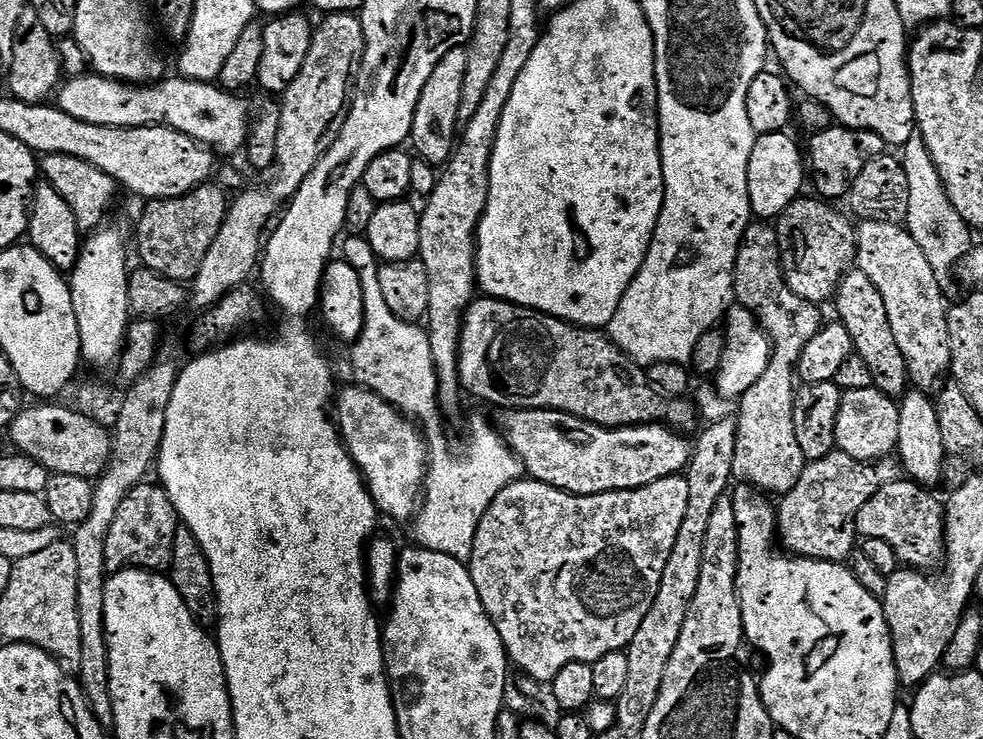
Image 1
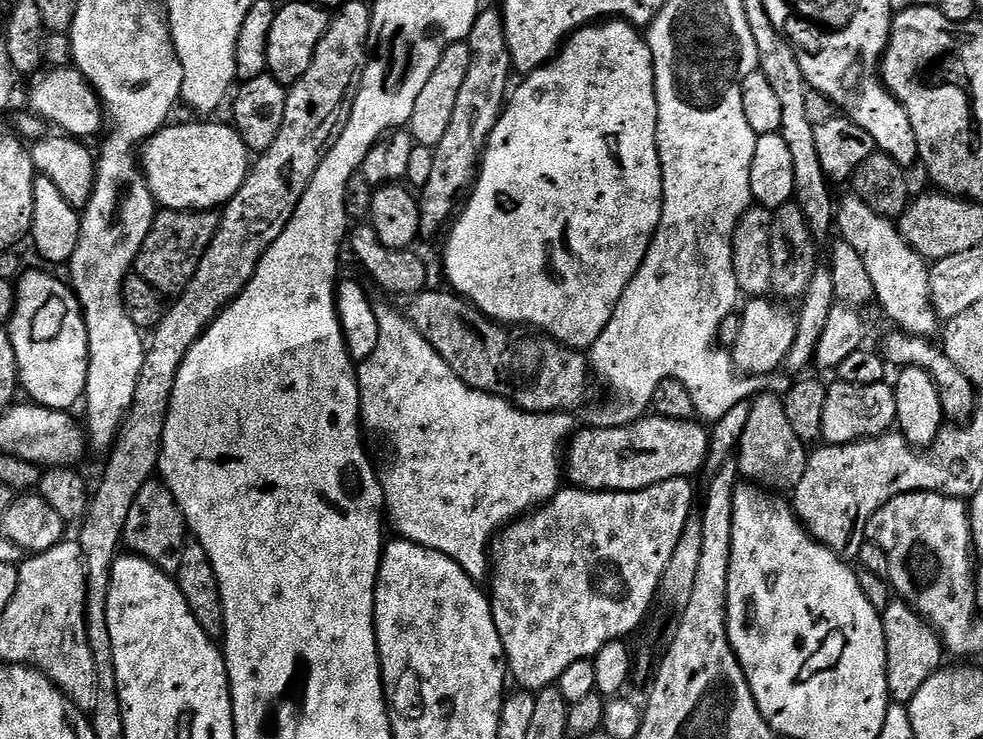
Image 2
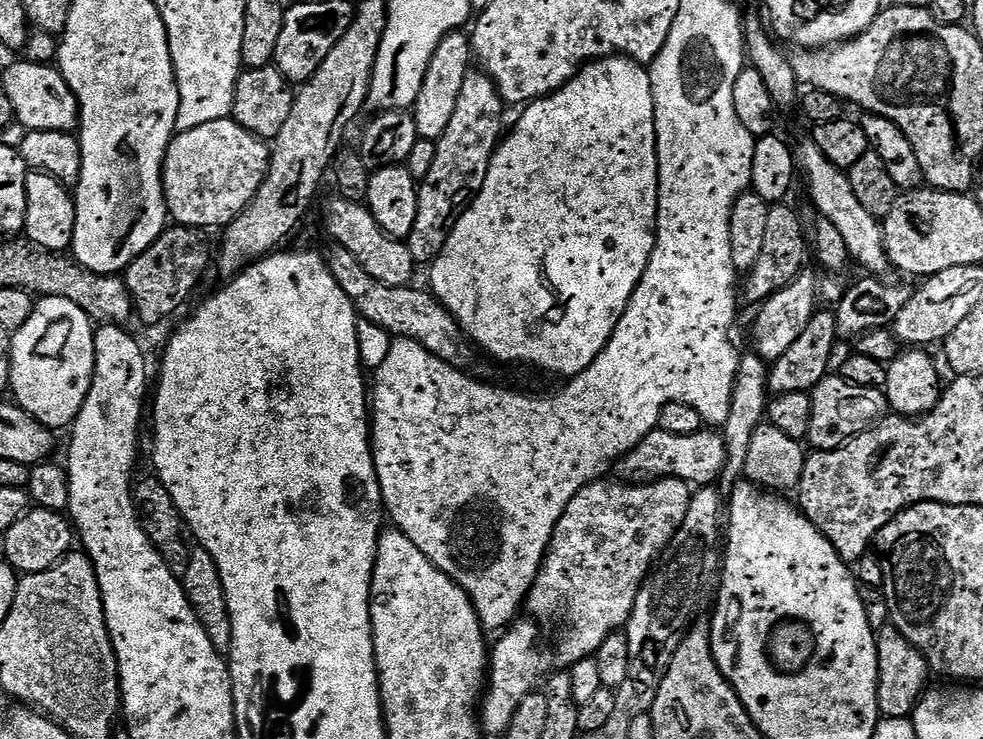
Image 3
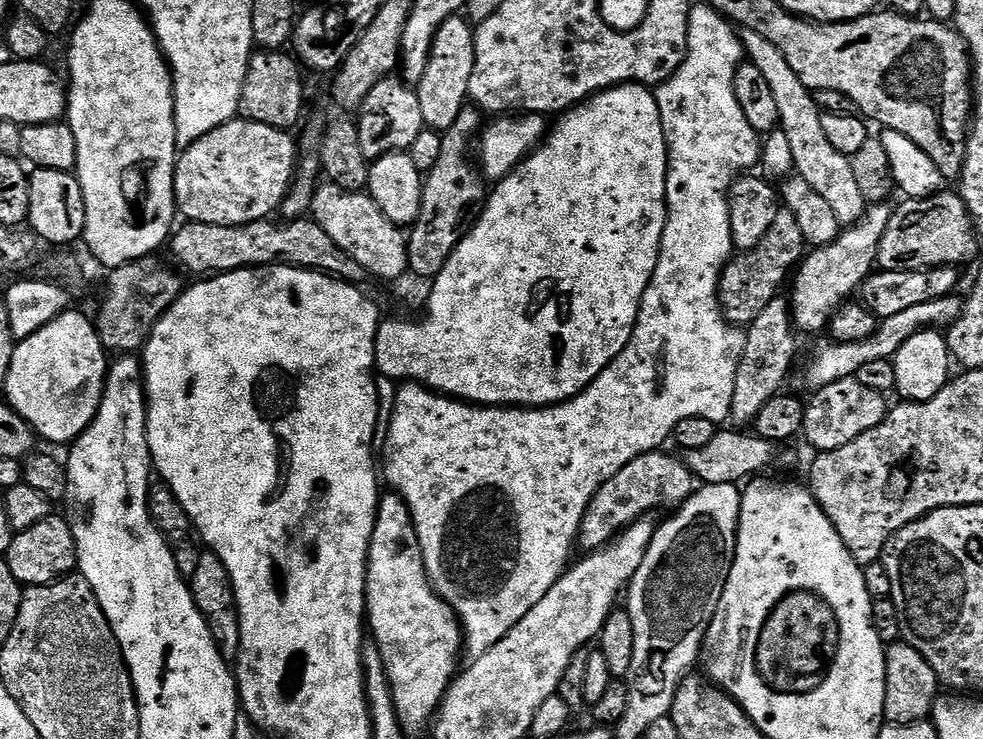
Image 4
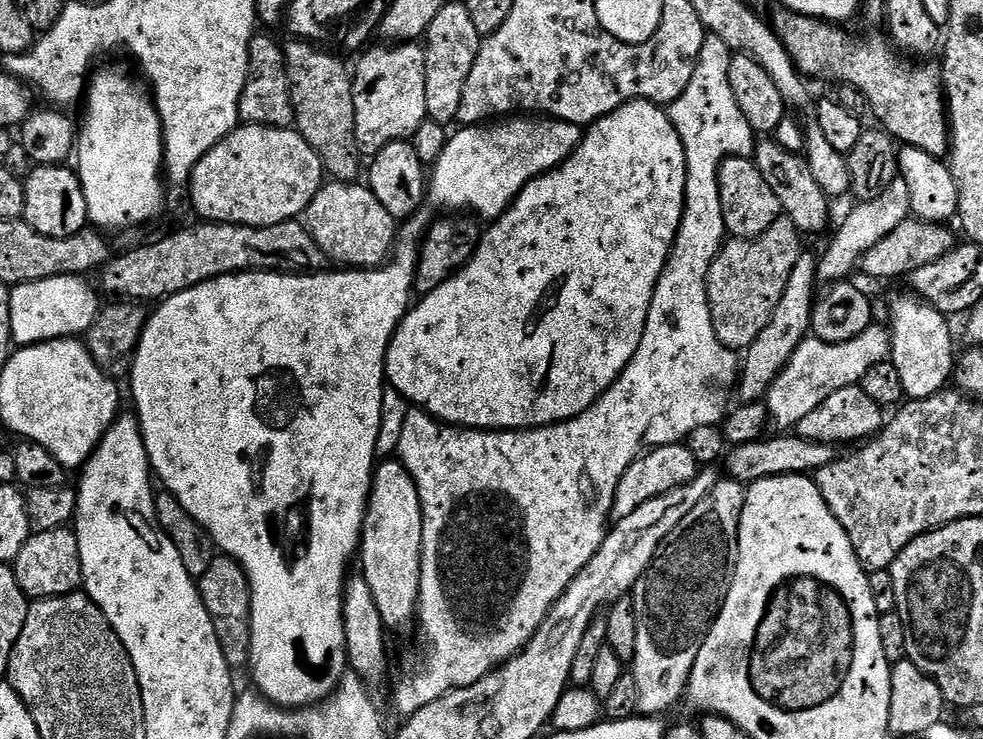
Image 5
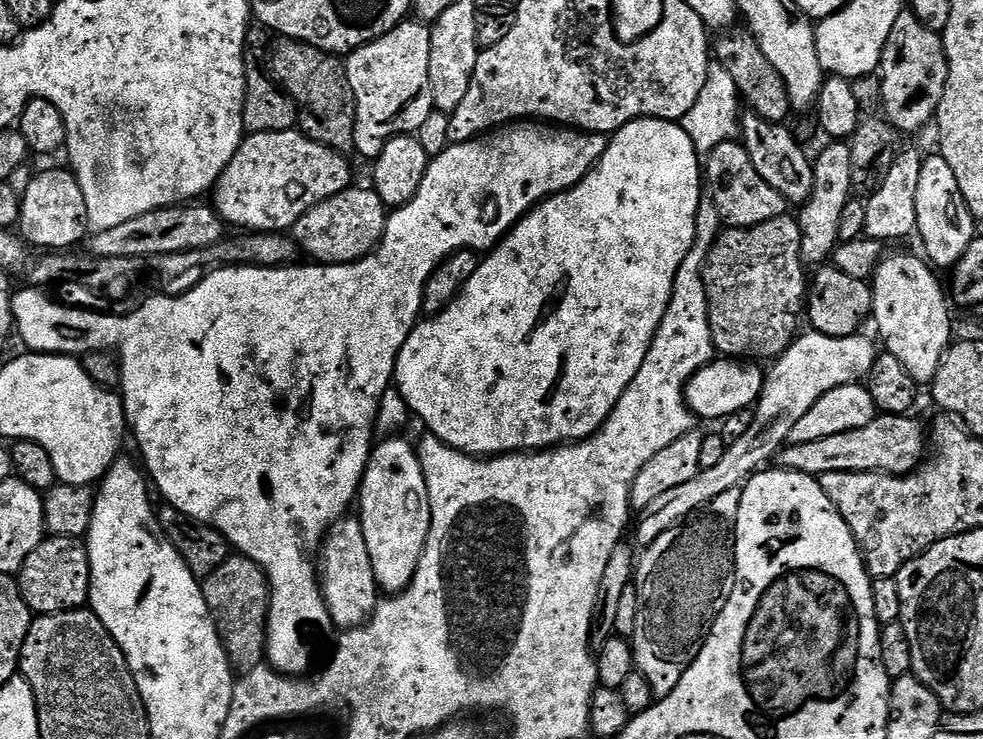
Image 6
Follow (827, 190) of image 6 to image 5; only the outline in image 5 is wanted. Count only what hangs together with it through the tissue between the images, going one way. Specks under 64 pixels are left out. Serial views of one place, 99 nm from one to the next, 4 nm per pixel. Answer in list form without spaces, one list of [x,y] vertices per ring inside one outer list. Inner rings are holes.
[[[801,251],[794,270],[790,270],[786,290],[782,290],[782,298],[778,298],[778,306],[774,306],[774,314],[770,314],[770,322],[766,322],[762,334],[758,334],[758,338],[754,338],[752,345],[743,353],[736,380],[739,396],[737,399],[741,403],[761,401],[767,395],[769,386],[778,378],[780,371],[790,362],[800,343],[809,335],[814,303],[812,290],[814,284],[818,282],[817,263],[817,253]]]

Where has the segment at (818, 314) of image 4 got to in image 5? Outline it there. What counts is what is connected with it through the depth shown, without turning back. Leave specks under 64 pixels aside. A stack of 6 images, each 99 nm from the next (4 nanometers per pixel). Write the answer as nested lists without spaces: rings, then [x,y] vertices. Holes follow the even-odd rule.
[[[895,179],[878,198],[873,200],[861,200],[855,205],[857,208],[845,218],[840,224],[840,229],[832,236],[832,241],[828,244],[824,256],[819,257],[816,266],[816,275],[821,281],[835,282],[837,280],[849,279],[857,271],[860,257],[869,252],[890,230],[894,230],[902,221],[909,219],[912,203],[910,202],[910,192],[906,190],[906,182],[902,179]]]

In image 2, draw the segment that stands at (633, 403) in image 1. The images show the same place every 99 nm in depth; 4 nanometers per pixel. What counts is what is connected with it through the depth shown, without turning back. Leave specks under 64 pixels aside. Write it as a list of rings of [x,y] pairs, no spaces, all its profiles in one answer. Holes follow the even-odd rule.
[[[425,290],[407,301],[406,315],[408,321],[434,346],[434,350],[454,370],[466,386],[482,390],[491,396],[509,400],[523,412],[566,412],[571,413],[588,396],[588,376],[590,377],[590,360],[583,351],[568,348],[564,344],[541,334],[536,330],[521,330],[516,326],[499,324],[489,316],[484,316],[468,303],[462,296],[451,290],[432,292]]]

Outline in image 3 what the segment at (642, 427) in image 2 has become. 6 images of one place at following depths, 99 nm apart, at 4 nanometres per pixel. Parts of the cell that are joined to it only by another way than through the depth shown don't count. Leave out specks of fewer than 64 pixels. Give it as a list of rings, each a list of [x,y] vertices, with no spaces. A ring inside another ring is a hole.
[[[661,430],[651,432],[634,450],[618,461],[621,477],[632,482],[653,480],[685,480],[690,486],[712,486],[724,475],[728,461],[727,442],[716,430],[701,430],[692,434],[674,434]],[[712,431],[712,432],[708,432]]]

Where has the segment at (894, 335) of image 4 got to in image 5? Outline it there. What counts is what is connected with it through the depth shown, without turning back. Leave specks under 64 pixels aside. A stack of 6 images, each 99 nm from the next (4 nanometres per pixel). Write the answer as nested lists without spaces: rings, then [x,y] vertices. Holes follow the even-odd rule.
[[[873,322],[862,334],[858,334],[858,338],[850,338],[846,342],[838,342],[837,344],[828,344],[824,340],[815,338],[805,338],[798,346],[798,350],[790,358],[790,362],[780,371],[778,378],[769,386],[766,395],[766,403],[768,406],[768,415],[773,425],[777,424],[777,429],[792,430],[795,429],[798,422],[802,422],[802,418],[806,418],[806,414],[810,414],[810,410],[814,410],[818,406],[822,406],[822,402],[826,402],[826,398],[830,394],[834,394],[843,388],[851,388],[859,385],[861,378],[866,374],[872,366],[887,361],[892,355],[892,333],[887,327],[884,328],[880,322]]]

